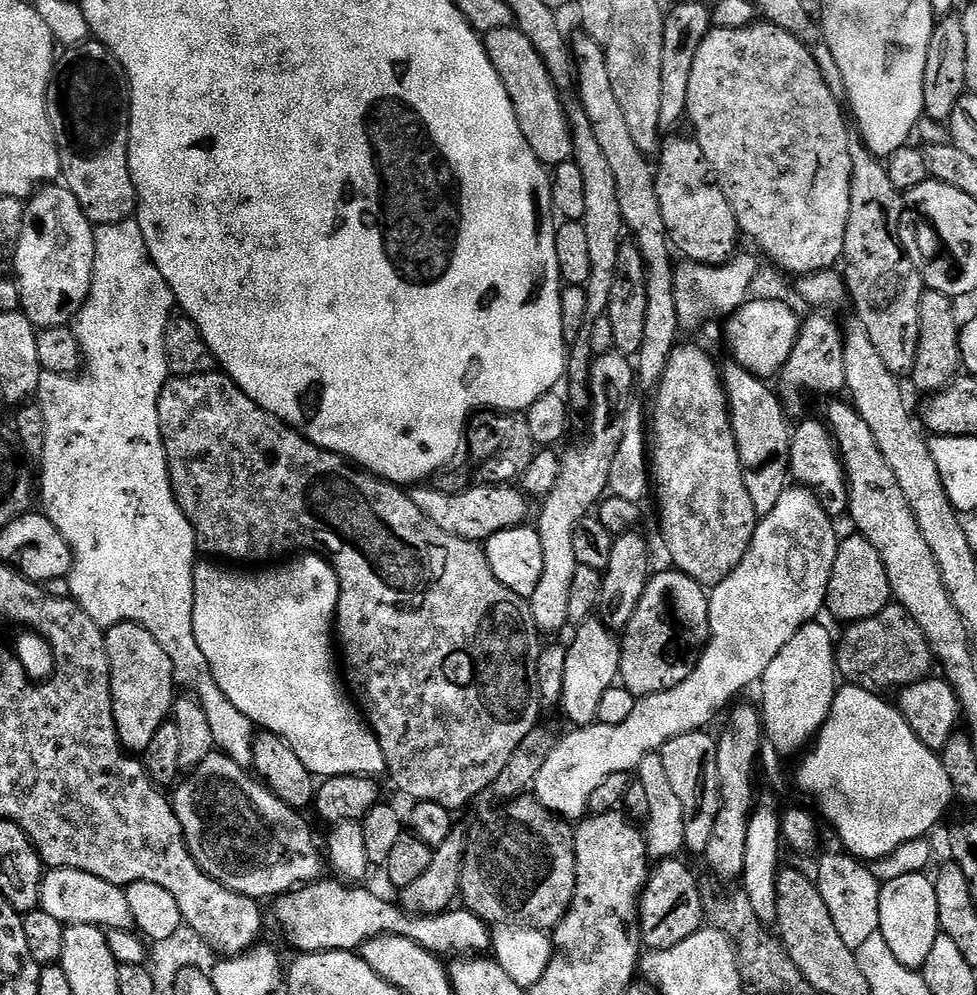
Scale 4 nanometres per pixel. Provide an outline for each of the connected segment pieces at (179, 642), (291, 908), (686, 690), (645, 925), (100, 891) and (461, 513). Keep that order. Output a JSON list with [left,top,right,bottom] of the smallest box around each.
[[38,218,254,766],[273,878,489,958],[534,488,838,821],[638,858,702,952],[39,868,133,929],[410,482,529,542]]

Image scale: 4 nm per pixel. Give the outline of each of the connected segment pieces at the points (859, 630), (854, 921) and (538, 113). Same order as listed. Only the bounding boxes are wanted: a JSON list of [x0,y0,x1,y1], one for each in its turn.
[[836,602,934,694],[814,852,882,950],[482,26,573,166]]

